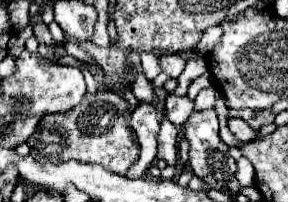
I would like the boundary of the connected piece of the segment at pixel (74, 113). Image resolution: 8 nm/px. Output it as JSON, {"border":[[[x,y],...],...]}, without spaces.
{"border":[[[105,90],[97,94],[87,94],[79,106],[71,108],[71,112],[59,112],[55,116],[43,118],[43,124],[39,124],[39,128],[27,140],[27,144],[31,146],[31,154],[35,156],[35,160],[51,164],[67,160],[101,164],[113,174],[127,176],[127,170],[137,160],[139,146],[133,140],[127,124],[123,122],[125,108],[131,108],[131,104],[117,92]]]}

